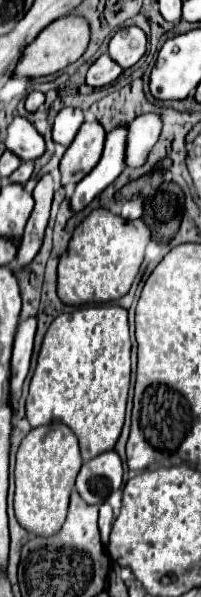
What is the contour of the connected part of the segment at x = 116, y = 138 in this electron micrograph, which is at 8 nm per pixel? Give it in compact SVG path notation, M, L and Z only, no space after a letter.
M120 127L120 131L112 131L112 135L106 135L106 145L100 163L74 187L74 193L70 197L70 209L74 213L82 211L96 195L100 195L122 173L124 135L126 127Z

